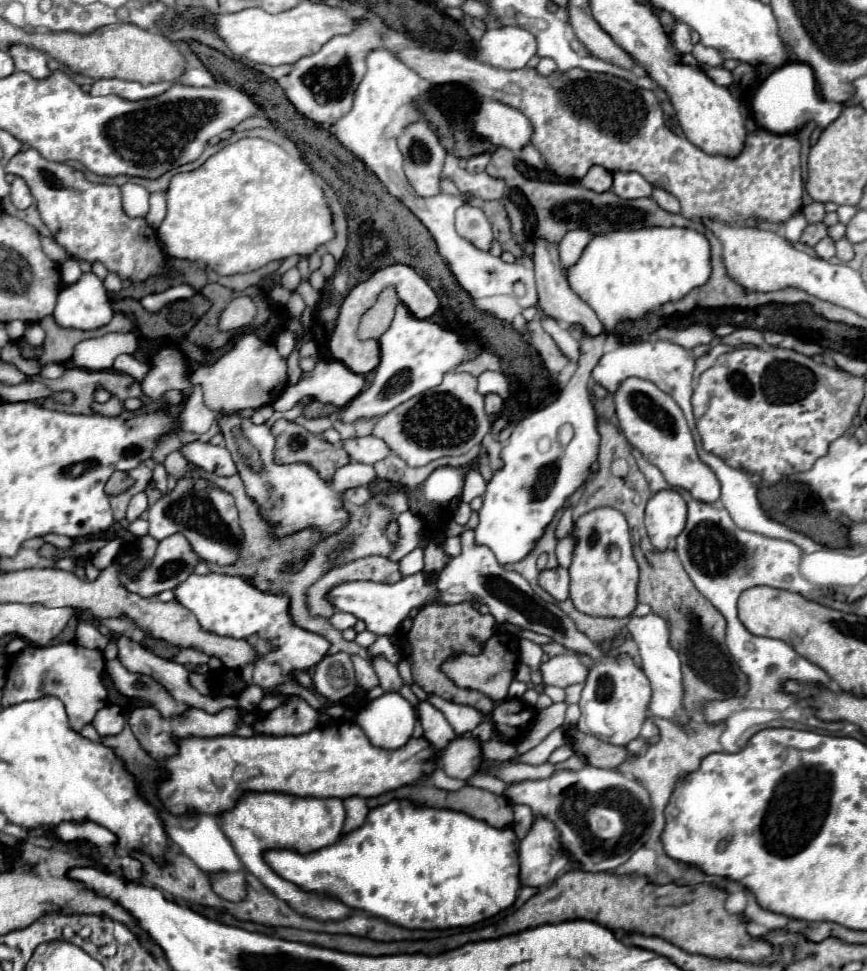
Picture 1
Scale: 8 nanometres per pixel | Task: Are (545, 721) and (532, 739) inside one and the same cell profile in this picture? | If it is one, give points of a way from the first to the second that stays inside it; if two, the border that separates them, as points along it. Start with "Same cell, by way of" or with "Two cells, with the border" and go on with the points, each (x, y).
Same cell, by way of (541, 731)

